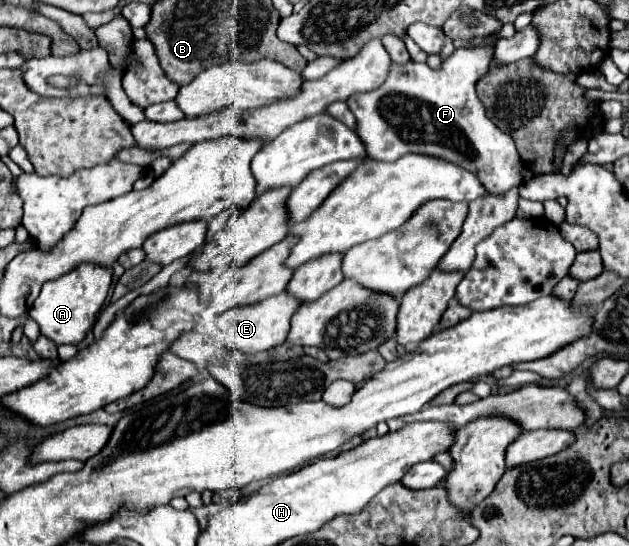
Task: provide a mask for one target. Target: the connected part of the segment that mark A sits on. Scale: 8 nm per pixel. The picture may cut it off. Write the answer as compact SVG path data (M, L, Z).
M81 264L73 272L61 276L59 280L45 282L41 288L39 298L35 300L33 308L29 310L29 316L39 324L41 334L53 340L57 346L61 344L79 344L85 340L87 332L97 320L97 314L103 308L103 302L109 294L111 286L111 268L93 266L93 264Z

